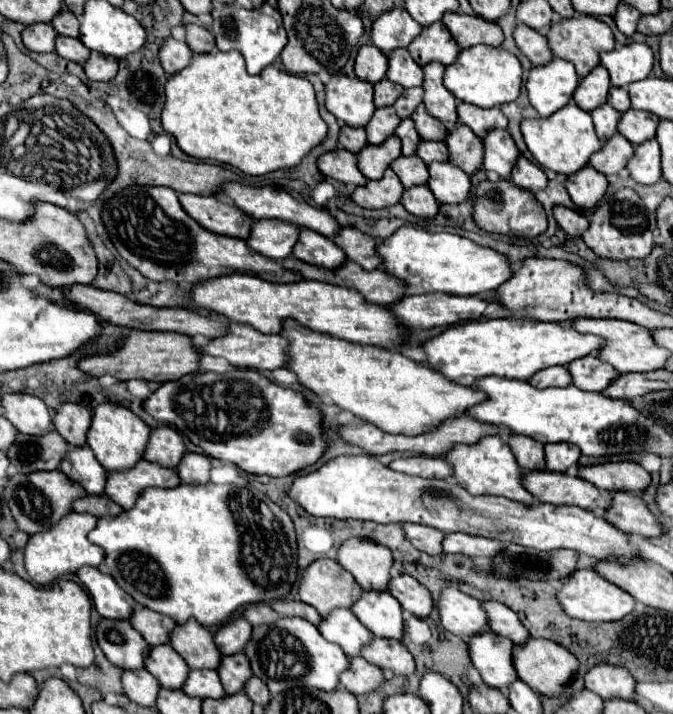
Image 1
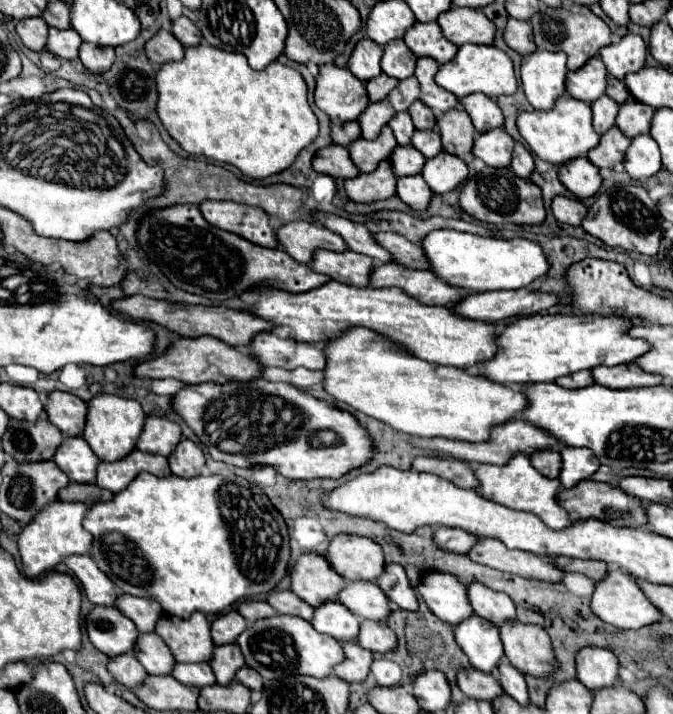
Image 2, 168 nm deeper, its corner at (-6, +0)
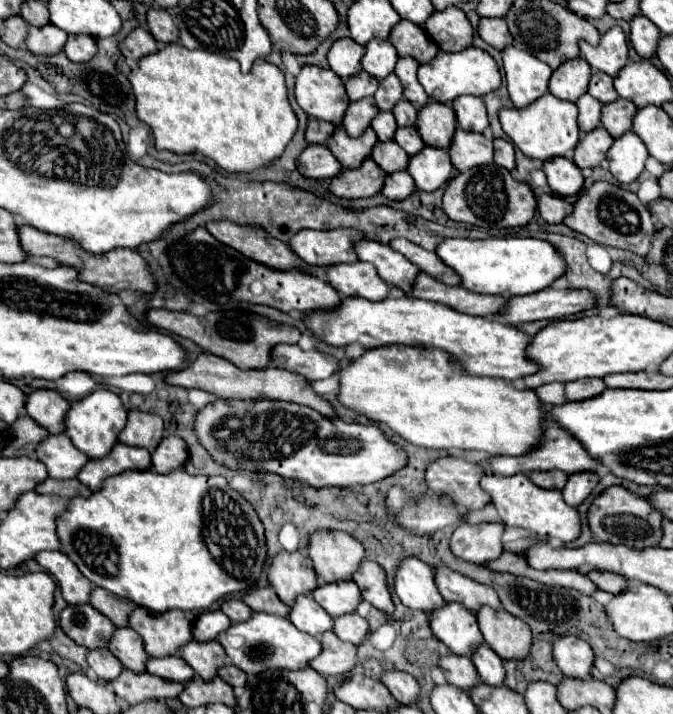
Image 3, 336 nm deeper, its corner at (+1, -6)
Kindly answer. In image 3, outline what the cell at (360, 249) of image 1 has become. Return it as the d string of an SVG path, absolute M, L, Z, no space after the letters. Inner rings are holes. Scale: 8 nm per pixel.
M404 238L392 240L390 246L394 250L398 250L400 254L404 254L410 262L414 262L422 272L434 276L436 280L440 280L448 286L460 284L460 276L456 276L456 272L452 272L452 268L448 268L434 252L428 252L428 250L420 248L418 244L412 244L410 240L404 240Z

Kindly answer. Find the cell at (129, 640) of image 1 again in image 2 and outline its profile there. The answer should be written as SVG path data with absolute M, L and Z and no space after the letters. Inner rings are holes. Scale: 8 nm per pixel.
M95 606L87 614L87 634L97 650L107 656L135 652L137 626L115 606Z

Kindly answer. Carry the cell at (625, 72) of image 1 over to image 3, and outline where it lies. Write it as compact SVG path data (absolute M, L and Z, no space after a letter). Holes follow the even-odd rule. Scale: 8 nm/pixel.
M612 26L608 32L604 32L600 36L598 46L590 46L584 40L580 40L578 46L580 46L580 56L586 58L586 62L594 70L602 70L610 76L616 76L616 72L624 68L628 58L628 44L620 26Z

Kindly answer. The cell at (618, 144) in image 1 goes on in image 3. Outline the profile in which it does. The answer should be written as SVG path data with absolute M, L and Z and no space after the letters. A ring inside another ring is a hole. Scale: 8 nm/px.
M596 126L592 132L588 132L580 138L580 144L576 144L578 148L574 148L572 162L578 168L594 168L606 158L606 152L612 146L612 142L614 142L614 138L608 136L606 128Z

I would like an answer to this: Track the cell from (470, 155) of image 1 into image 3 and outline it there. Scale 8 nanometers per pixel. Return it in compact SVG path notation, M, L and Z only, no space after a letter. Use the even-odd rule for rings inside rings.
M430 100L424 108L418 110L416 130L426 146L446 150L456 130L456 114L450 106Z

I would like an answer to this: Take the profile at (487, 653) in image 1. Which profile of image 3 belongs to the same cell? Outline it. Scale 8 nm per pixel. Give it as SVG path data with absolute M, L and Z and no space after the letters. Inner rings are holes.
M444 604L444 608L436 608L436 612L430 614L430 628L434 636L448 646L450 652L458 656L472 656L474 648L484 642L482 632L478 628L478 620L468 608L460 608L460 604Z

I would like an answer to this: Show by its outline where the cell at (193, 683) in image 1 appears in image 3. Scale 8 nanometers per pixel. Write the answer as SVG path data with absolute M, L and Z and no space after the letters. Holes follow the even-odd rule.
M152 656L146 660L146 670L154 676L164 678L164 680L182 682L182 684L194 676L192 668L188 668L188 664L184 664L184 660L178 656L166 656L166 658Z

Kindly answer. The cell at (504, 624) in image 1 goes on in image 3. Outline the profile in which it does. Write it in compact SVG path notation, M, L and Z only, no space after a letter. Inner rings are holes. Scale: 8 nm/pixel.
M446 566L434 568L434 576L438 592L444 596L446 602L460 602L472 612L476 612L480 606L500 608L500 598L492 586L480 584Z

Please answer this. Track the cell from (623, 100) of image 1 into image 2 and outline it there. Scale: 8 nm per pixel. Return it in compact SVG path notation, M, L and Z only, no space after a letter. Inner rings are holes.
M609 76L609 82L607 82L607 96L613 98L617 104L623 104L623 102L629 100L629 90L627 90L627 86L625 86L621 80Z

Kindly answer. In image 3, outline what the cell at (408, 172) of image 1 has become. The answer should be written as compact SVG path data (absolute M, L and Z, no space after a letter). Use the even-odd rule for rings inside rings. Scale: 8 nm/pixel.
M378 142L376 148L372 148L370 156L386 174L406 170L408 166L408 154L396 144L396 142Z

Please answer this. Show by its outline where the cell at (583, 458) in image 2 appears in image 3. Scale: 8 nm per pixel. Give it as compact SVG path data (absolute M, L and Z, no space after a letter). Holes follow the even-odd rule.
M578 472L578 474L570 474L568 476L568 484L564 486L562 494L564 494L564 500L570 504L570 506L580 506L590 494L592 490L596 488L598 484L598 474L594 472Z

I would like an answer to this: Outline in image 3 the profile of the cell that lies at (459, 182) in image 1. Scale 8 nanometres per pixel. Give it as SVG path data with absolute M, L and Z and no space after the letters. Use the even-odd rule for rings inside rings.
M424 146L418 156L408 158L406 172L414 178L416 188L424 192L434 192L452 176L452 162L446 150Z

